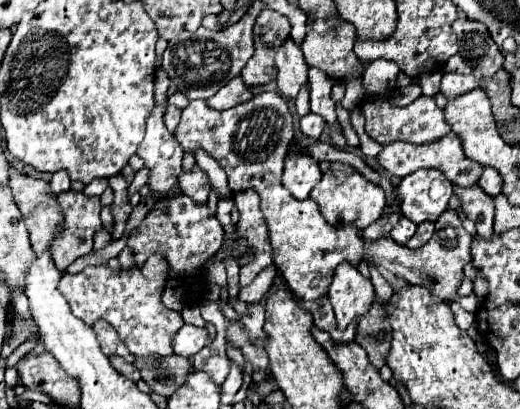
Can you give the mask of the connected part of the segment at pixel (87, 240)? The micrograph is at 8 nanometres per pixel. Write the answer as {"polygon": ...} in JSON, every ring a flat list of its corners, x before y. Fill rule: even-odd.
{"polygon":[[65,191,57,195,63,209,65,223,53,245,53,261,59,271,65,271,75,259,93,251,93,233,99,231,101,203,99,197,87,197,85,193]]}

